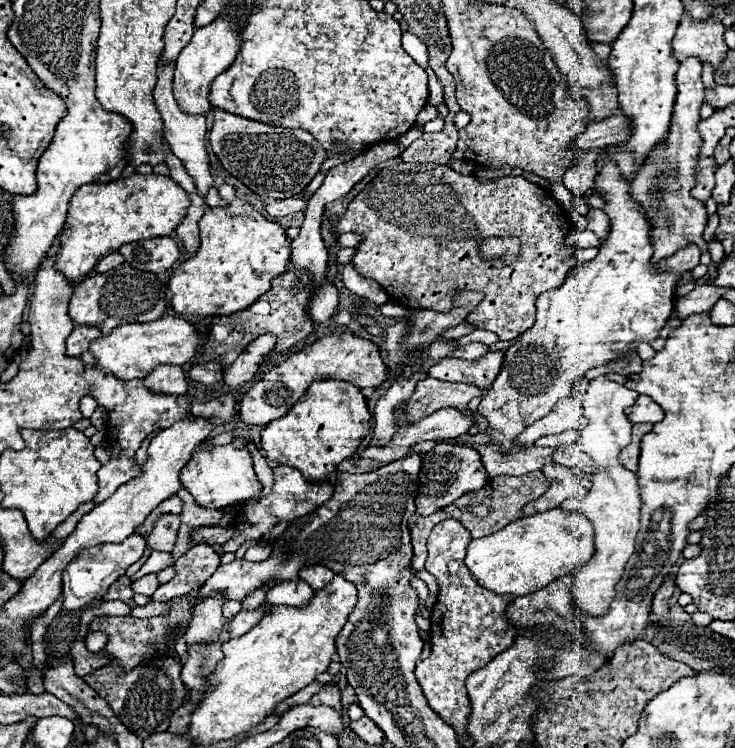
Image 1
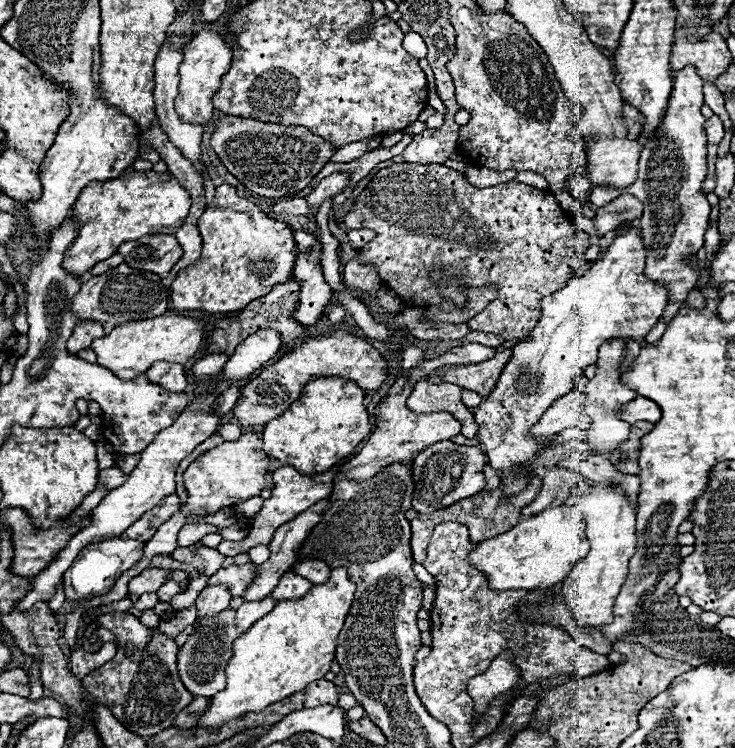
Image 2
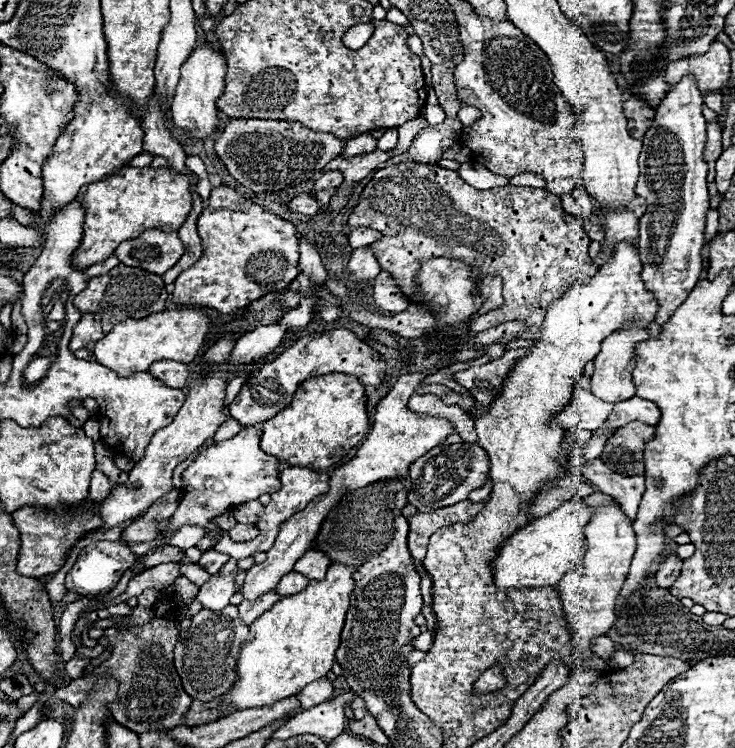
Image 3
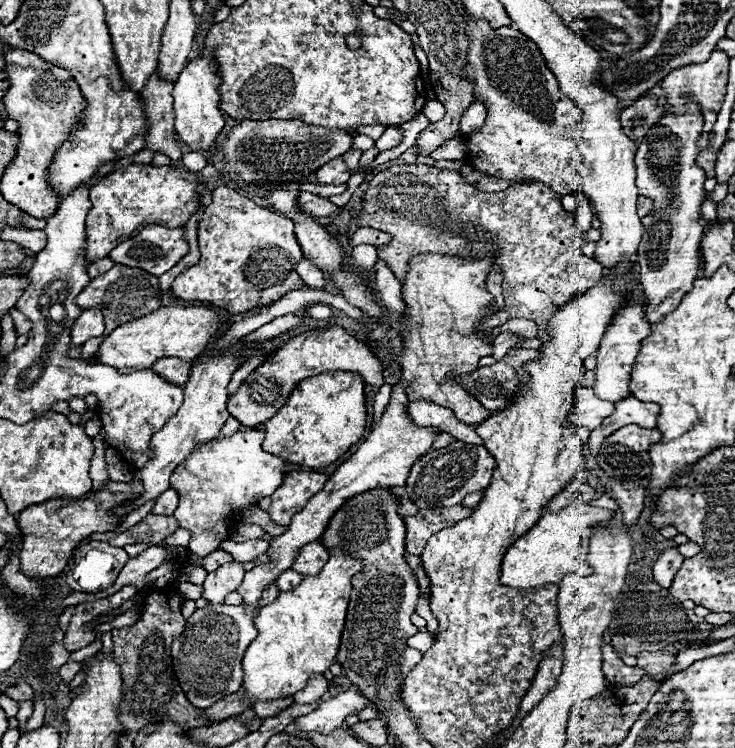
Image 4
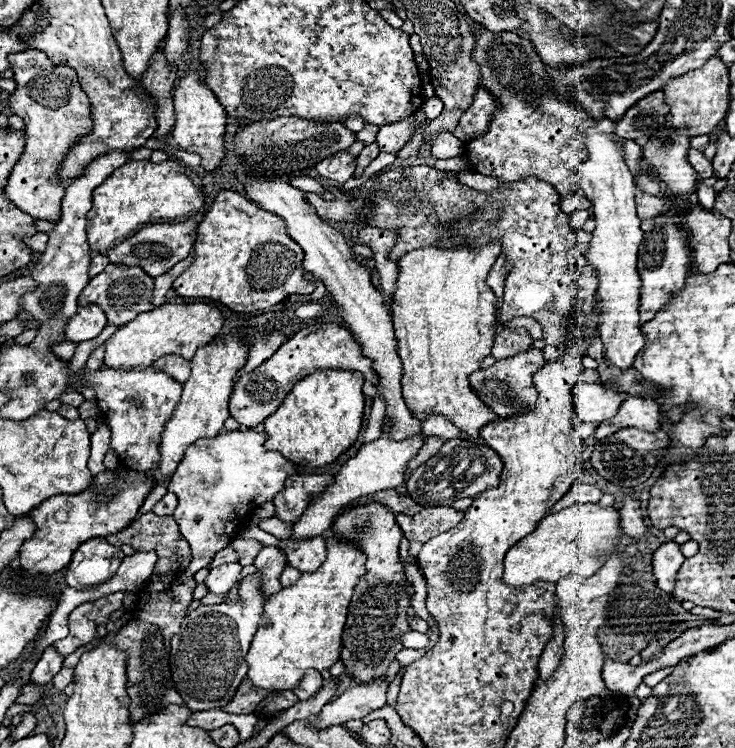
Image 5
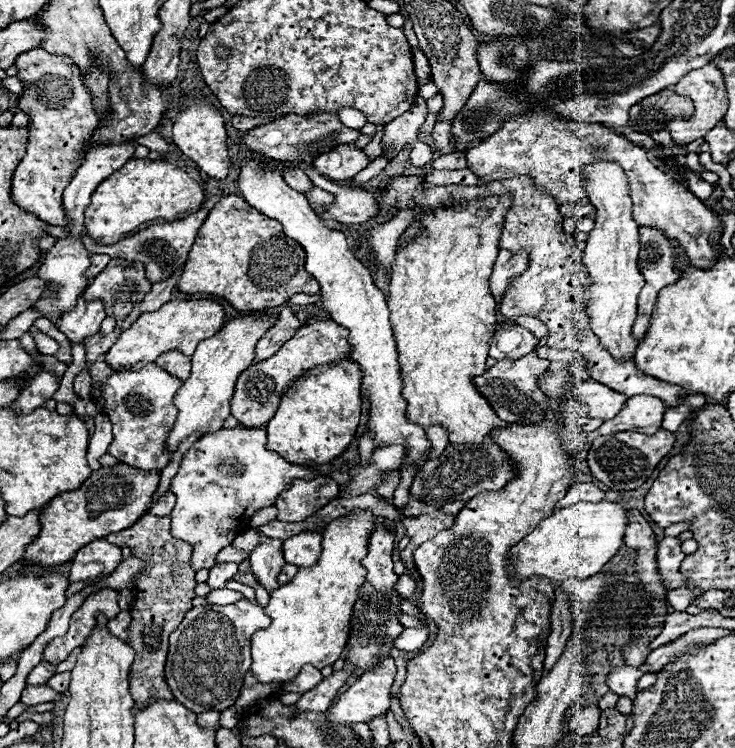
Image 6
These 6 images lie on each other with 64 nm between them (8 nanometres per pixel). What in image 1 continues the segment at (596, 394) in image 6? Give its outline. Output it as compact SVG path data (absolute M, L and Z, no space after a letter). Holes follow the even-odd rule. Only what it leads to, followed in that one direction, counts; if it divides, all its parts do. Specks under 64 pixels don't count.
M566 396L560 402L556 402L556 406L544 418L530 424L516 440L530 446L542 436L560 434L568 428L582 430L582 428L586 428L586 424L588 424L588 420L582 414L582 400L576 396Z

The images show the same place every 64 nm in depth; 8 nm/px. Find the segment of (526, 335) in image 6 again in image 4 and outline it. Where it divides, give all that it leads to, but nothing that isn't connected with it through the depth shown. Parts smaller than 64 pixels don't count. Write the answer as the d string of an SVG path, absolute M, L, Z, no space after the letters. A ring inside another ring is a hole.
M502 332L502 334L498 334L494 340L492 340L492 356L496 358L496 360L500 360L500 358L504 358L512 348L516 348L520 342L524 342L526 338L522 338L522 336L514 336L514 334L510 334L510 332Z

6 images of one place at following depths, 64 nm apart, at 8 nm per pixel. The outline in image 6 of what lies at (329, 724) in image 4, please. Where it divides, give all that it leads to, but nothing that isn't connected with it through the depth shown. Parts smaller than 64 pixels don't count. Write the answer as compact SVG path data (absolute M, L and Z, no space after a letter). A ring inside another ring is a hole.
M386 656L378 662L376 668L364 672L342 696L338 696L338 700L332 704L332 710L328 710L326 714L332 718L332 722L350 722L350 724L358 724L358 722L370 722L378 716L384 716L390 710L390 686L394 682L396 676L396 666L394 666L394 658Z

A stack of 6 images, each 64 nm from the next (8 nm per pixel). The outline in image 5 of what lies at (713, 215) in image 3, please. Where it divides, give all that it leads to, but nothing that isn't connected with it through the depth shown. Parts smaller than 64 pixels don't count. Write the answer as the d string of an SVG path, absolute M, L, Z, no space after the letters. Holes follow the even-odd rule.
M702 180L698 182L698 188L696 188L696 196L698 196L698 202L702 206L706 206L706 210L710 210L714 206L714 200L716 200L716 192L712 186L706 186Z

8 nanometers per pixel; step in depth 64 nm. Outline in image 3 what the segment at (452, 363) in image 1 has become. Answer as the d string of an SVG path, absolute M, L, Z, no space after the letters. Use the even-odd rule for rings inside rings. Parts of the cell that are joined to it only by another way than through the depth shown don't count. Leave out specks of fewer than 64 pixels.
M524 348L506 350L506 354L502 358L492 360L492 362L488 362L484 366L476 366L476 368L468 368L468 370L456 372L452 378L454 378L454 382L464 386L466 390L474 392L472 396L482 406L490 406L496 400L496 396L502 392L502 384L508 378L510 370L526 354L528 352Z

